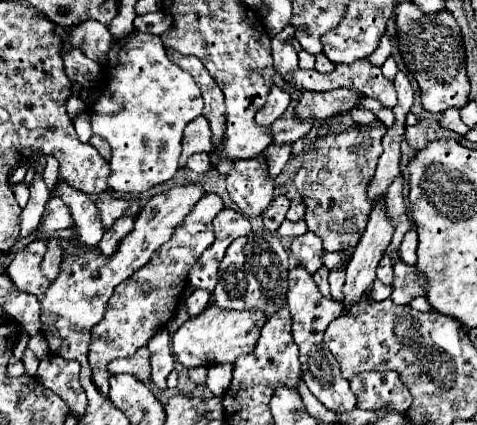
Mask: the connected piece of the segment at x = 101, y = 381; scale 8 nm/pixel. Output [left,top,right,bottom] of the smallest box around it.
[89,193,223,397]

